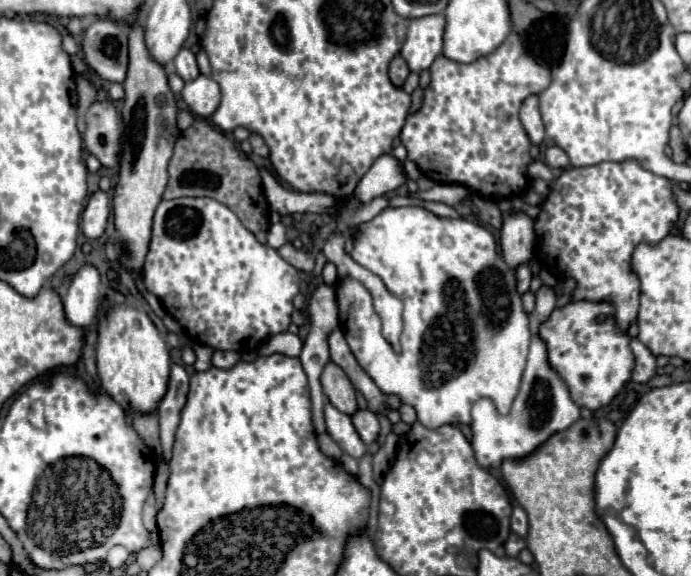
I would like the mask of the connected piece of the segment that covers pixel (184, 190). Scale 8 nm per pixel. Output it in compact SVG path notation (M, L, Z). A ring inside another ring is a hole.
M194 119L194 123L180 133L174 155L168 165L168 187L164 191L164 199L176 197L210 197L226 207L230 207L238 219L260 239L266 243L266 233L270 227L268 221L268 201L264 197L262 181L256 165L240 155L236 141L226 137L220 129L216 129L206 119Z

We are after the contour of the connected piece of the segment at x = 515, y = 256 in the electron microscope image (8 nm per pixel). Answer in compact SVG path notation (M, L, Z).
M524 211L502 213L500 229L502 257L510 267L530 261L534 249L534 219Z

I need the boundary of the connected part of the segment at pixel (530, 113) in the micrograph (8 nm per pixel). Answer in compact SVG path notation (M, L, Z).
M530 95L524 99L522 107L520 107L520 121L526 129L526 135L530 137L532 145L540 145L544 139L544 123L540 117L540 109L538 109L538 97Z

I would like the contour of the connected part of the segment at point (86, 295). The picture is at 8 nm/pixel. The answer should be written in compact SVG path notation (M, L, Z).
M84 265L72 279L70 289L64 297L64 313L70 325L88 329L96 317L100 299L100 275L96 267Z

